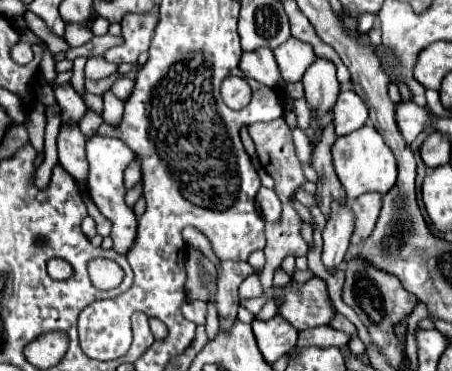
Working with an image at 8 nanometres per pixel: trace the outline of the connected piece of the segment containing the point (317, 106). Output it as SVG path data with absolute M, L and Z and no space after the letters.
M316 59L308 67L302 83L306 101L312 109L312 117L322 119L326 113L330 113L330 107L334 107L340 93L336 67L332 63L326 63L326 59Z

